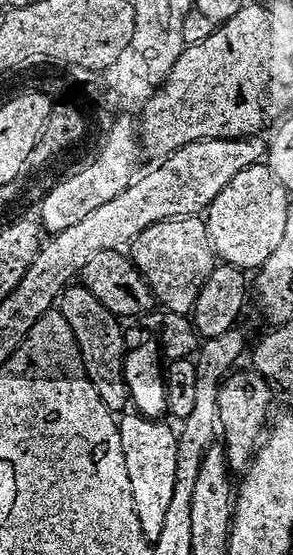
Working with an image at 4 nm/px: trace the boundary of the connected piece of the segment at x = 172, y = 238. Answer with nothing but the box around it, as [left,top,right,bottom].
[127,215,215,315]

